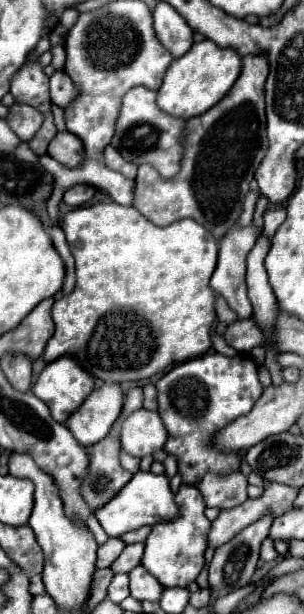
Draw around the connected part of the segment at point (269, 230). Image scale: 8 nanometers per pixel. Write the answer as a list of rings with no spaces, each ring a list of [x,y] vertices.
[[[279,207],[279,209],[275,209],[275,211],[267,211],[267,213],[263,215],[263,219],[265,219],[265,233],[267,233],[269,237],[273,237],[273,233],[277,231],[277,227],[285,221],[285,215],[287,215],[287,209],[285,209],[285,207]]]

